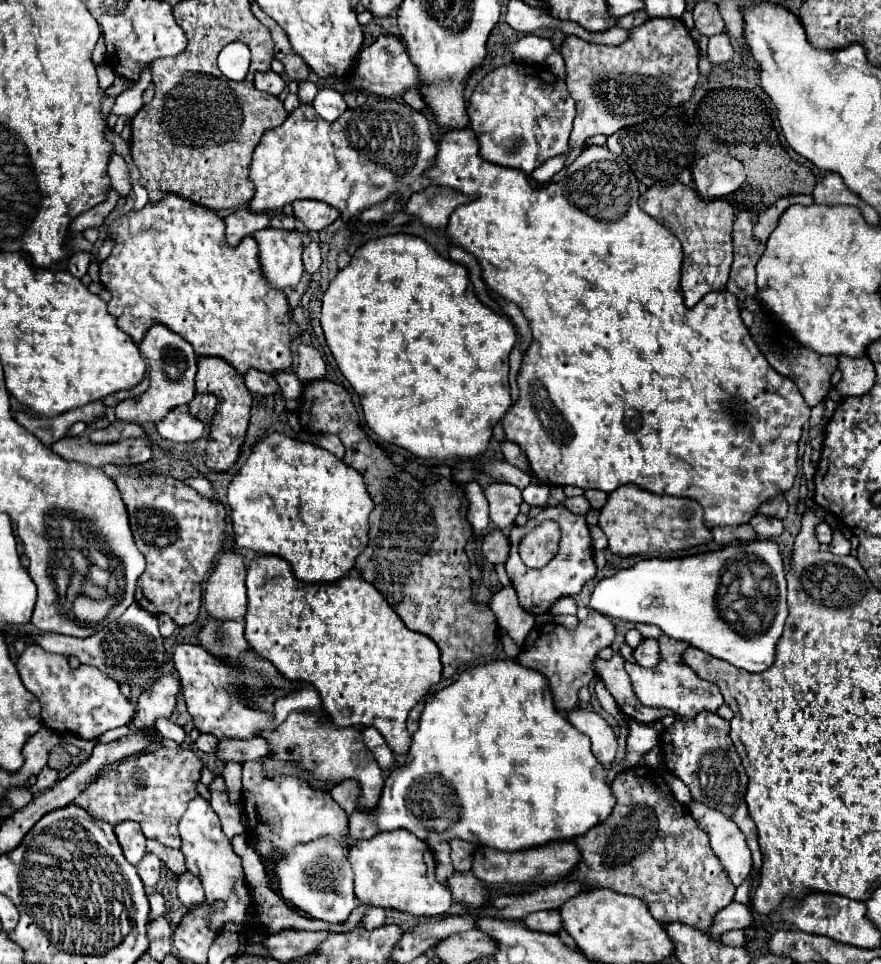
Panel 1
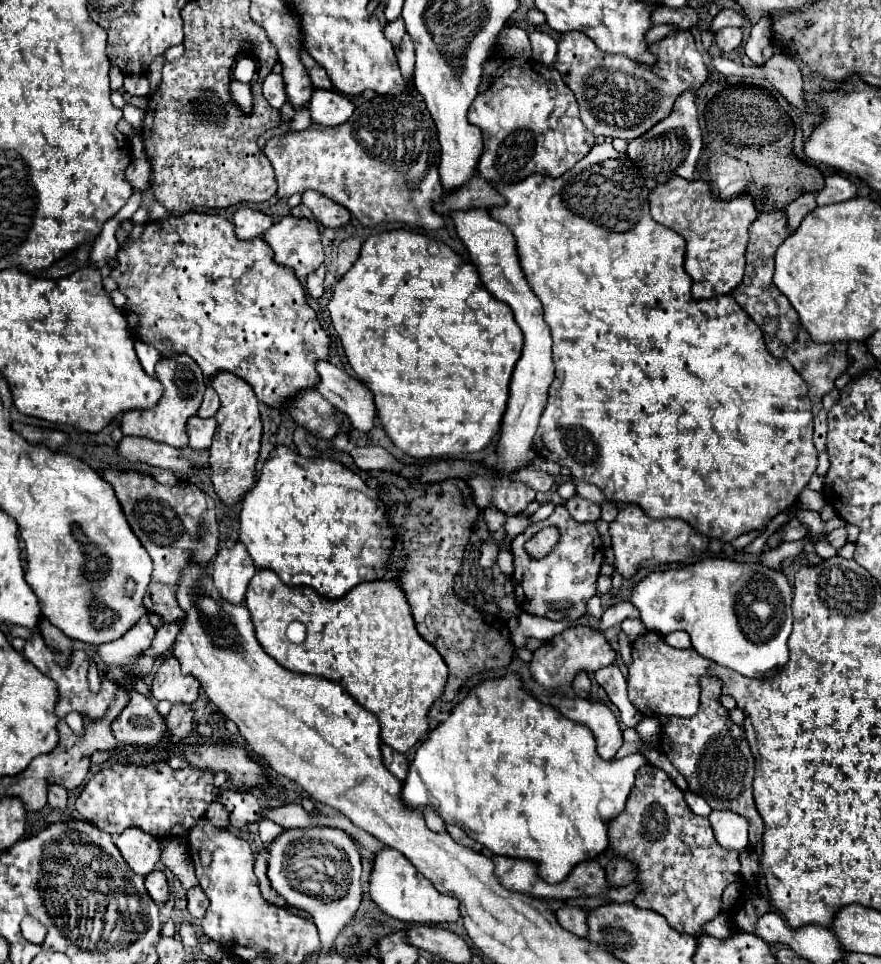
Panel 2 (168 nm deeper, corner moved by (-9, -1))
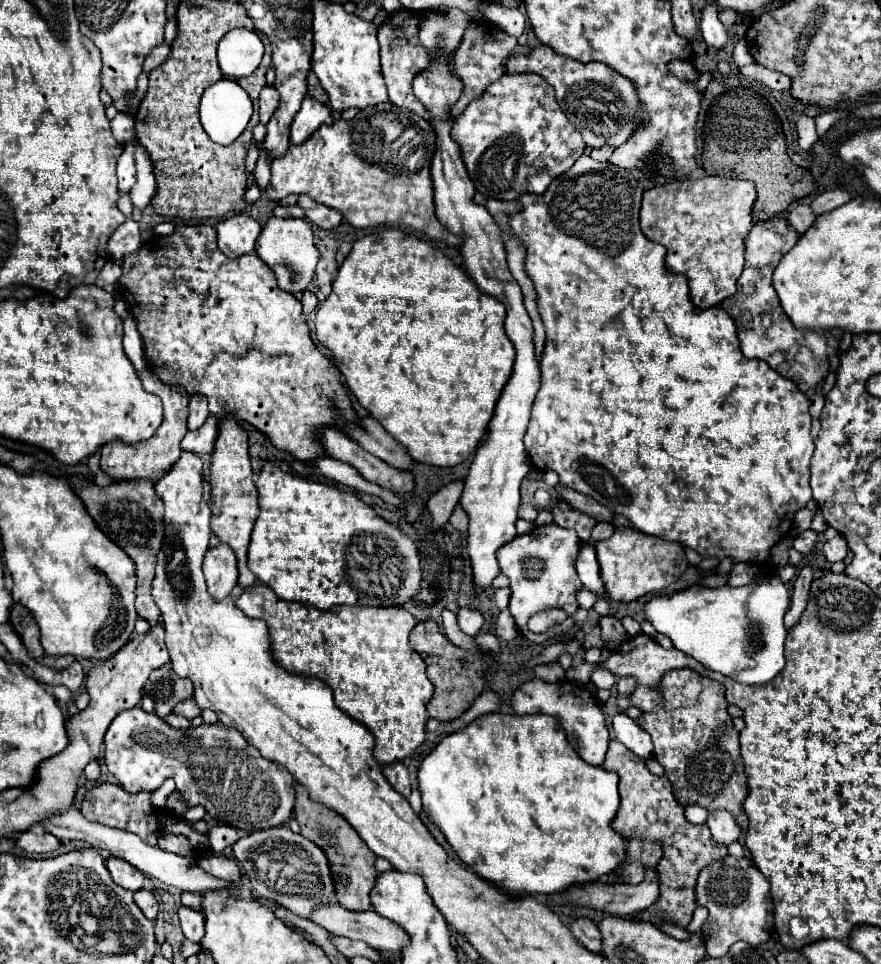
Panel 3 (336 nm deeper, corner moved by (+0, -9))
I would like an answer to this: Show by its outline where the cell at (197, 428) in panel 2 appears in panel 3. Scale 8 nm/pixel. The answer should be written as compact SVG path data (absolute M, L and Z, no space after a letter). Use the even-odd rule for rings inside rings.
M210 415L200 429L186 433L186 437L182 439L182 449L198 453L198 455L212 453L214 441L218 437L218 425L220 425L220 419Z

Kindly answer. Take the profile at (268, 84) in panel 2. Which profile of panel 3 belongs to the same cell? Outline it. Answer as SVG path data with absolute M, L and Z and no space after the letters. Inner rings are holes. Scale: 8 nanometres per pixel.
M264 87L260 93L260 123L268 123L272 113L278 109L280 103L280 95L274 87Z

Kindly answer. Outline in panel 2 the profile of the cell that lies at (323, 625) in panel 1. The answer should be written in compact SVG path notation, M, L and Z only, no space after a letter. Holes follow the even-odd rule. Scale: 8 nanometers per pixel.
M259 569L247 587L245 603L251 613L255 637L261 647L289 671L319 675L341 683L359 705L363 705L379 719L383 743L399 753L407 753L427 733L427 711L435 703L435 699L441 697L449 671L443 657L433 649L433 645L425 643L423 637L417 633L409 603L403 597L403 591L397 589L397 583L387 579L367 581L357 585L341 599L329 599L321 597L311 587L289 587L279 581L277 573L273 573L271 569ZM291 621L301 621L307 627L307 639L299 645L289 643L285 637L285 629Z

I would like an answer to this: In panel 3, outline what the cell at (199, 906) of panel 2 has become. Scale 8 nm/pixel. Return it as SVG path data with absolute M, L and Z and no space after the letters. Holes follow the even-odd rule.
M180 907L178 909L178 917L180 917L180 927L182 933L188 941L200 943L200 939L204 937L204 915L200 911L188 909L188 907Z

